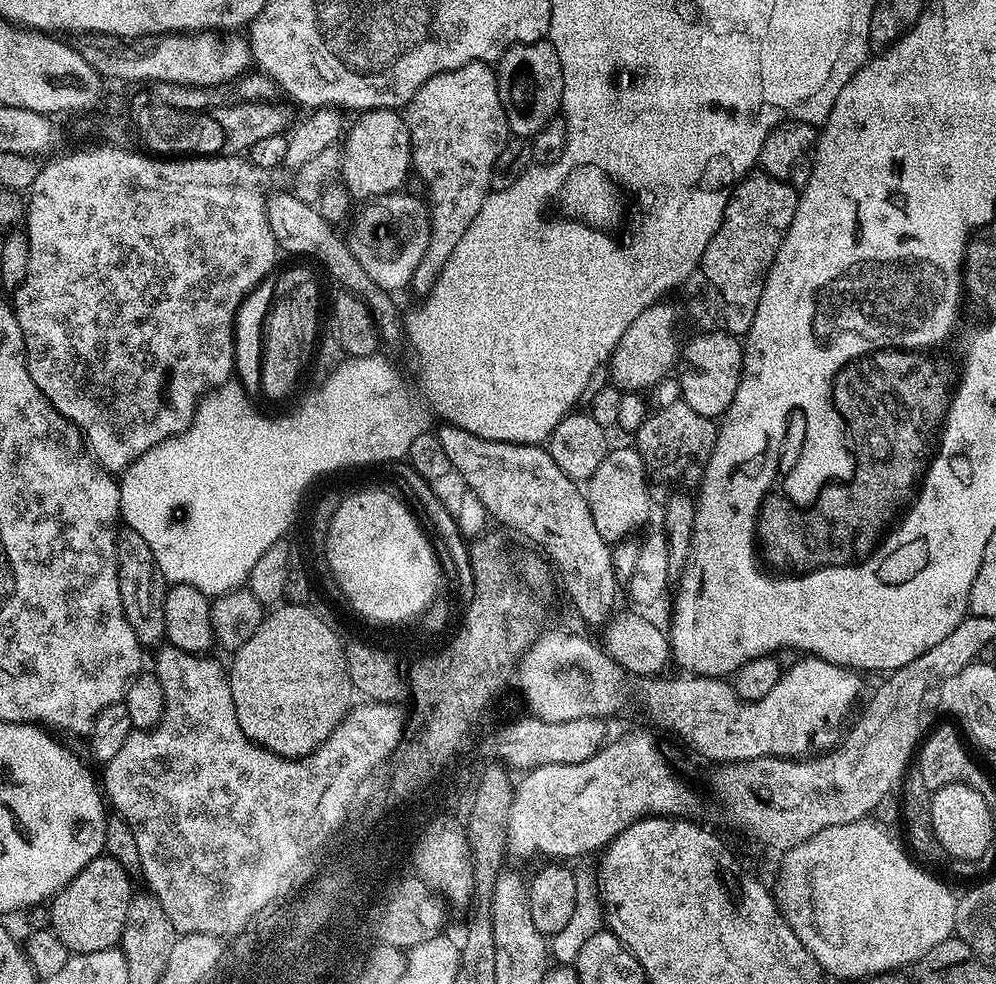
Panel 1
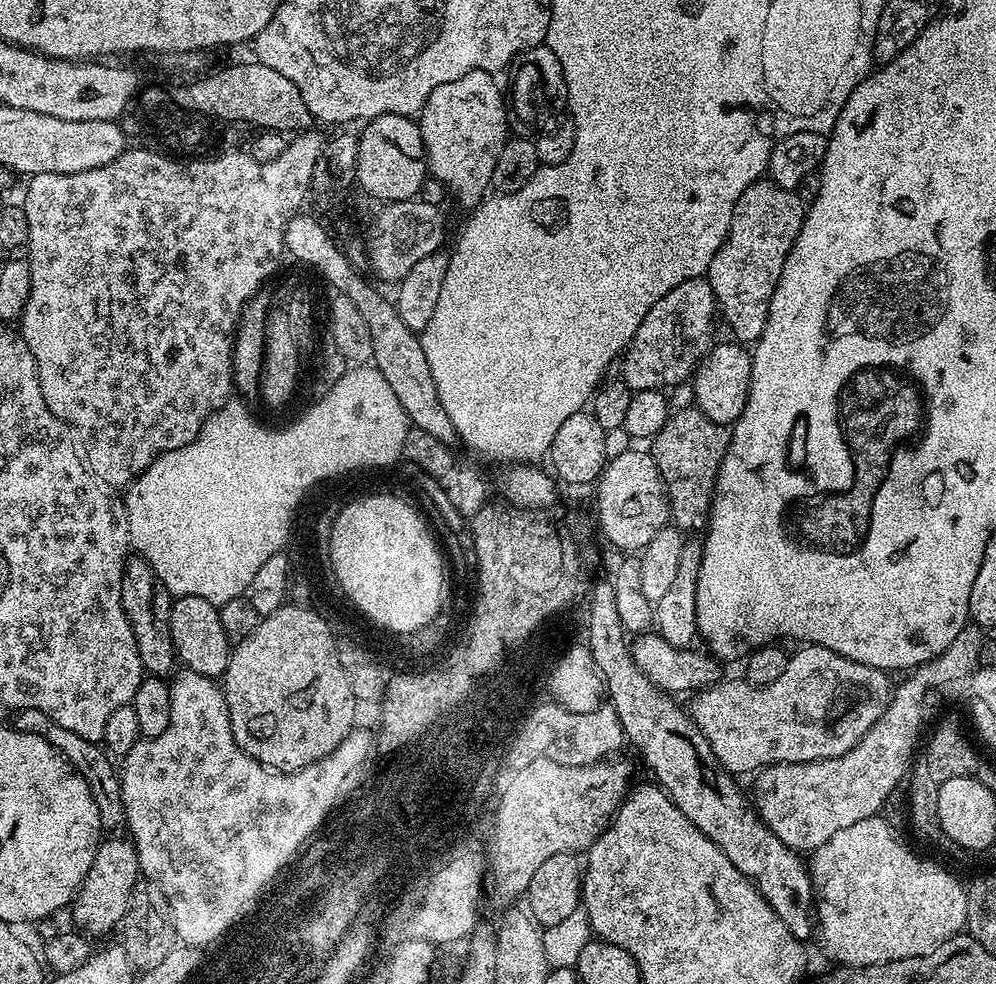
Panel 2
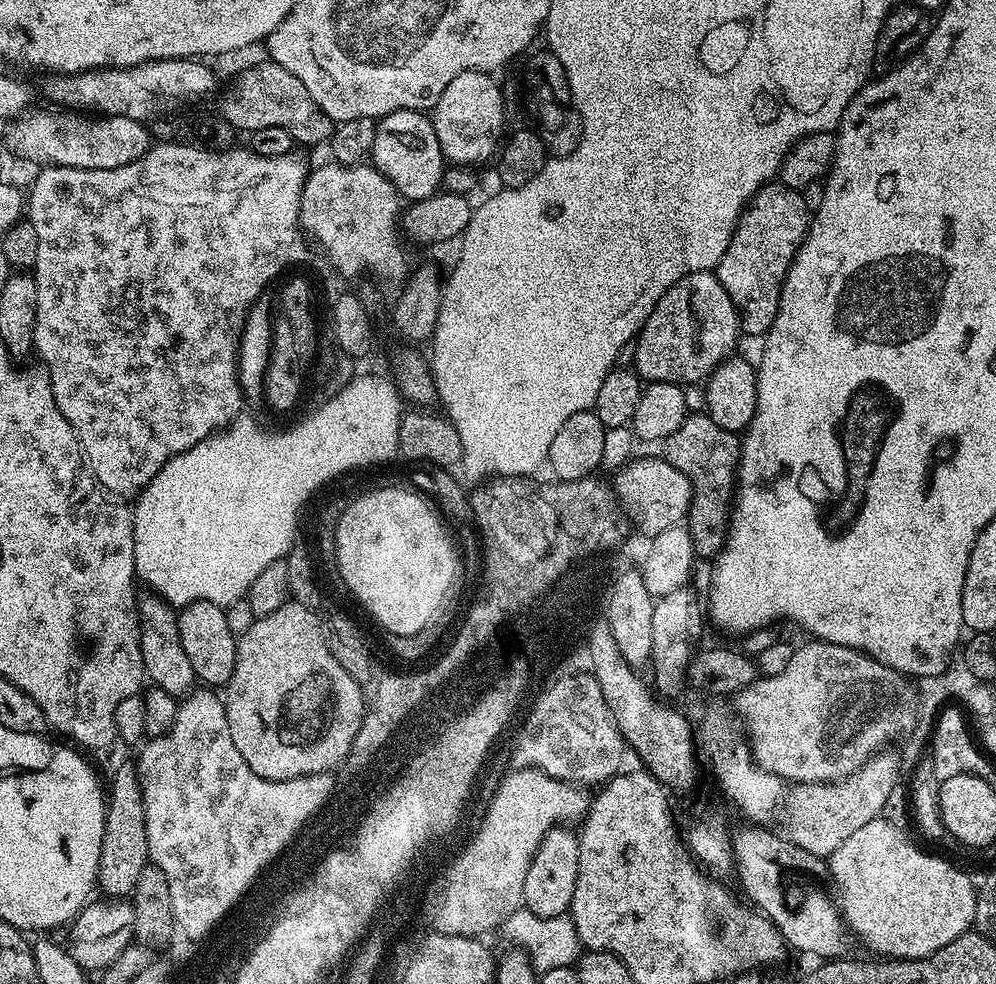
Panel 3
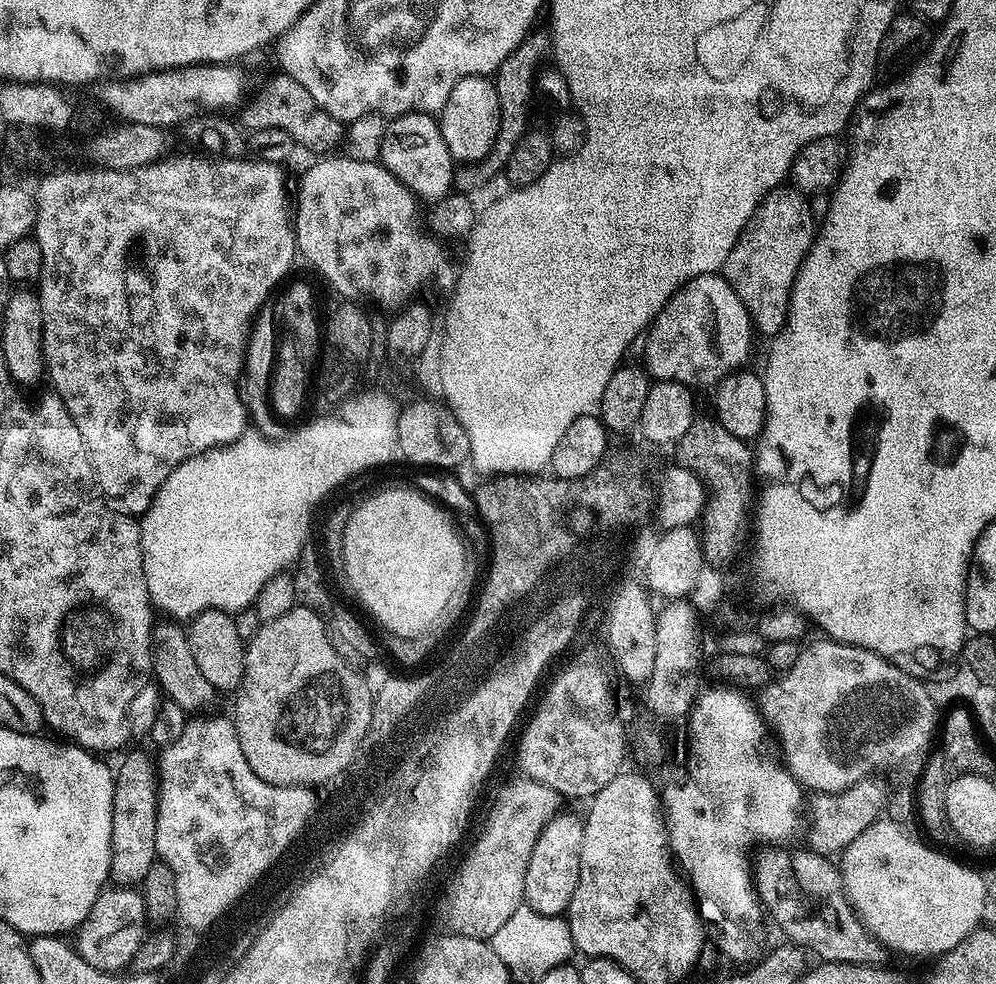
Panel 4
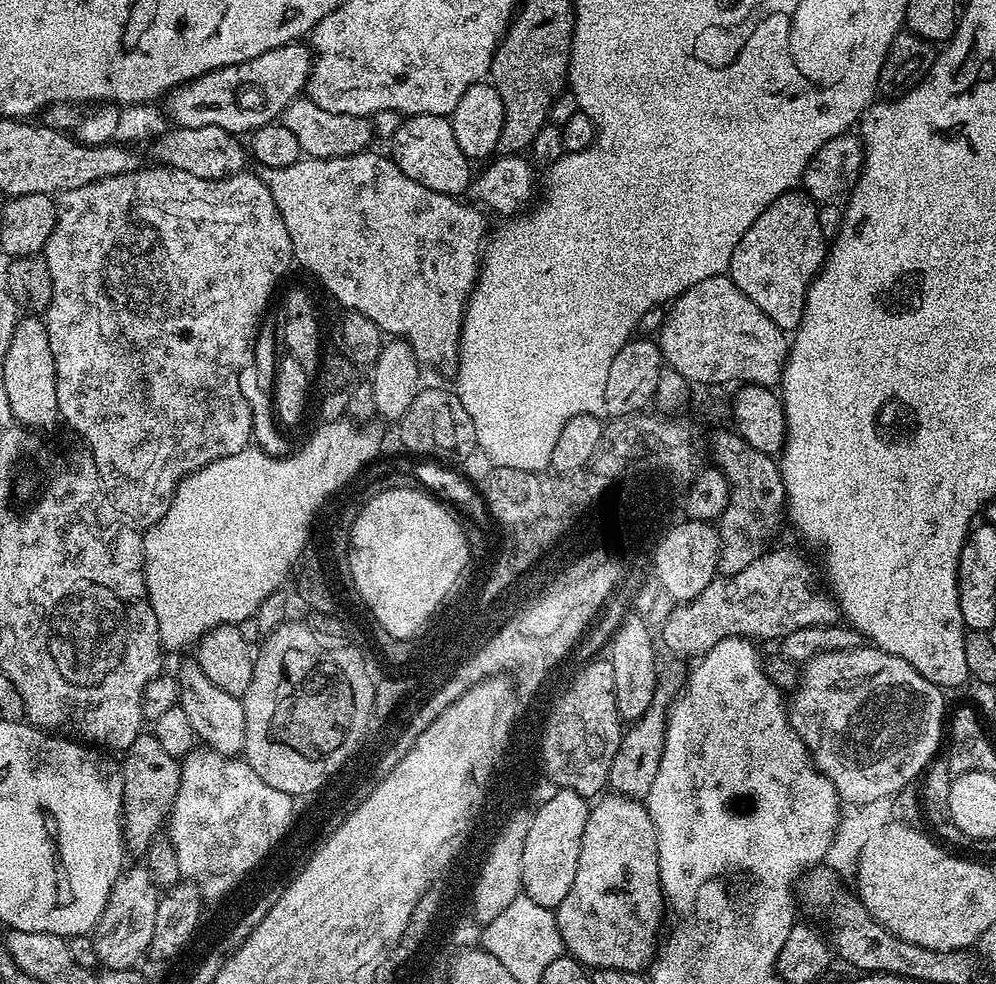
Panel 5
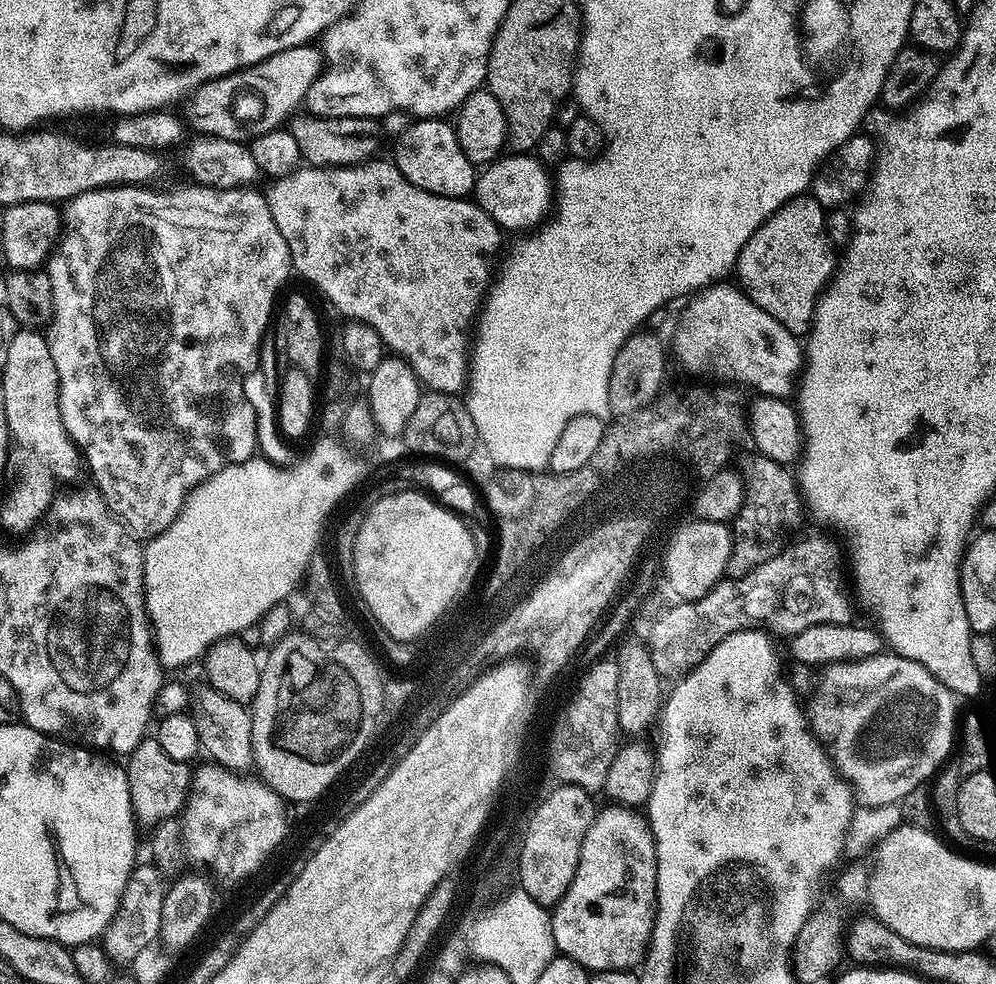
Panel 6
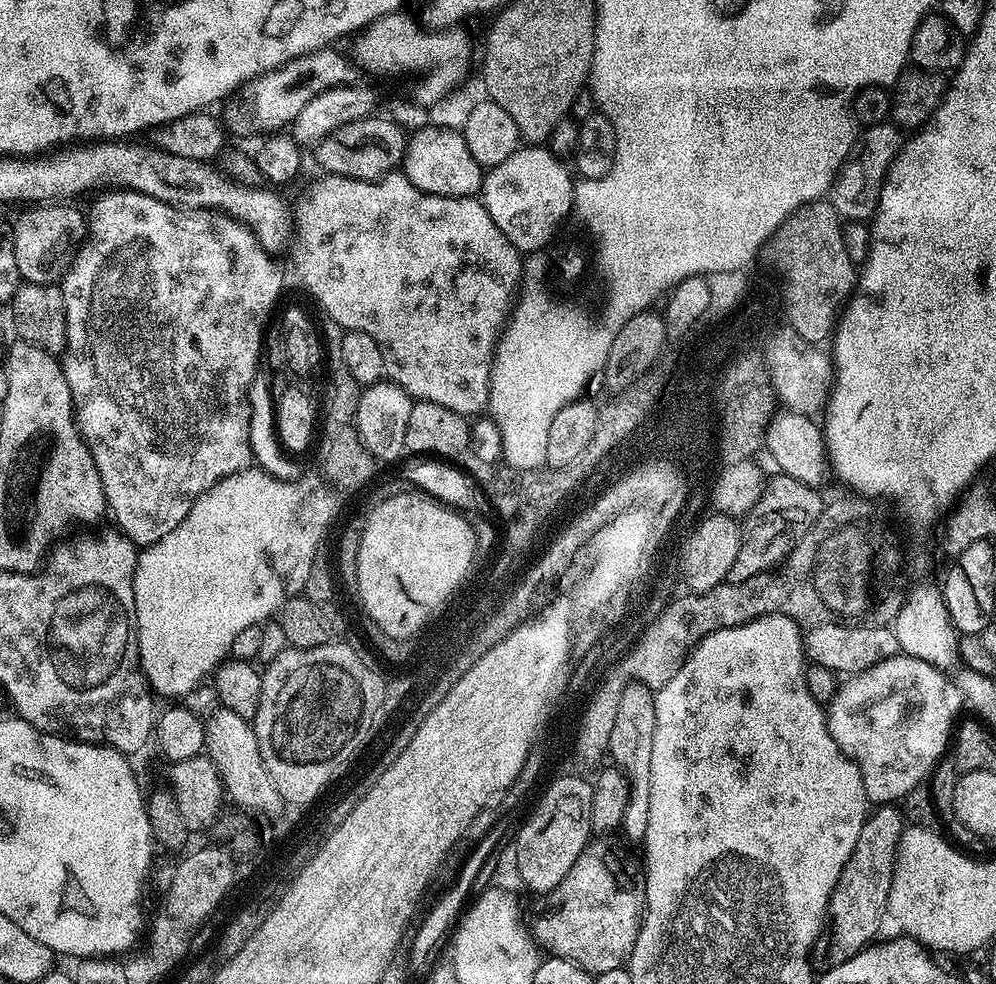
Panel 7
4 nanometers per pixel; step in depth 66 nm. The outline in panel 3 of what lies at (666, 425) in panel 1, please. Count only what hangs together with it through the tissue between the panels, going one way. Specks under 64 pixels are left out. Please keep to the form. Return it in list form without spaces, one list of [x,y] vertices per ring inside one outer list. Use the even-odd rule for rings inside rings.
[[[688,414],[666,439],[663,459],[686,474],[692,483],[692,504],[688,508],[686,527],[692,533],[697,557],[715,558],[724,547],[741,447],[737,433],[722,430],[722,426],[718,426],[718,422],[711,420],[707,414]]]

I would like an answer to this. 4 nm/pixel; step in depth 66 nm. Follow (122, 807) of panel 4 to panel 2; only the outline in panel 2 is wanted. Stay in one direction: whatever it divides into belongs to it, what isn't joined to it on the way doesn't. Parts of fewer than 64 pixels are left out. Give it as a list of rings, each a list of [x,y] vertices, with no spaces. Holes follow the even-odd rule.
[[[124,834],[113,836],[116,836],[113,840],[104,838],[97,844],[94,862],[70,905],[72,920],[77,924],[73,925],[92,938],[104,936],[121,927],[126,906],[130,906],[130,890],[134,890],[136,881],[142,876],[136,847],[131,839]]]

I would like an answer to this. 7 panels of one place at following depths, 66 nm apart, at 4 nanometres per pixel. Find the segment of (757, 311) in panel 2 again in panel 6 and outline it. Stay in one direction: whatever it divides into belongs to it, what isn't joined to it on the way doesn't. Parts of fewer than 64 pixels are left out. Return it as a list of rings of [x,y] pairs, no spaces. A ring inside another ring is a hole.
[[[812,195],[795,196],[750,234],[736,259],[739,287],[798,338],[807,337],[816,302],[838,267],[838,252],[827,236],[825,215],[826,210]]]

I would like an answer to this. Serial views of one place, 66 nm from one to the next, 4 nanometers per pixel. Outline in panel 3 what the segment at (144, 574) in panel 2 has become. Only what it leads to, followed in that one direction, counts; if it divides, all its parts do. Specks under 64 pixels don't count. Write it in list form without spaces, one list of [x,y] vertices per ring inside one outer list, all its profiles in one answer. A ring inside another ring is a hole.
[[[155,594],[141,595],[138,600],[140,618],[140,645],[144,662],[145,677],[155,687],[166,690],[166,694],[183,698],[197,687],[194,666],[190,666],[190,657],[182,646],[182,638],[178,634],[178,612],[167,600]]]

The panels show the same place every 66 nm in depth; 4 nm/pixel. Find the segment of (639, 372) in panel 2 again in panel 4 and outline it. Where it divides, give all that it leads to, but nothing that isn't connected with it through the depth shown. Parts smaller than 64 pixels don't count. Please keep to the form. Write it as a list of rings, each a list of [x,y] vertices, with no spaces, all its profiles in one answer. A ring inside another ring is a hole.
[[[711,272],[680,285],[678,291],[668,299],[666,306],[662,306],[660,313],[652,319],[646,329],[648,341],[644,344],[642,362],[649,377],[656,380],[673,380],[684,383],[693,390],[711,389],[731,372],[739,372],[747,365],[744,363],[752,356],[752,334],[754,335],[754,323],[742,298],[738,298],[723,275]]]

